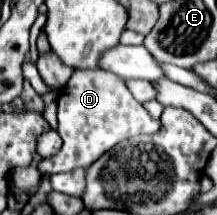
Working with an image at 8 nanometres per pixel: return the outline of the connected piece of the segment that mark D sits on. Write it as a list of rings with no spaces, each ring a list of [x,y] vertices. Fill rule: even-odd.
[[[76,70],[68,84],[58,94],[58,134],[64,140],[60,154],[46,158],[38,164],[42,174],[72,172],[76,168],[88,168],[102,154],[114,148],[118,142],[140,134],[154,134],[160,128],[158,120],[152,120],[140,102],[130,94],[126,80],[106,70]]]

